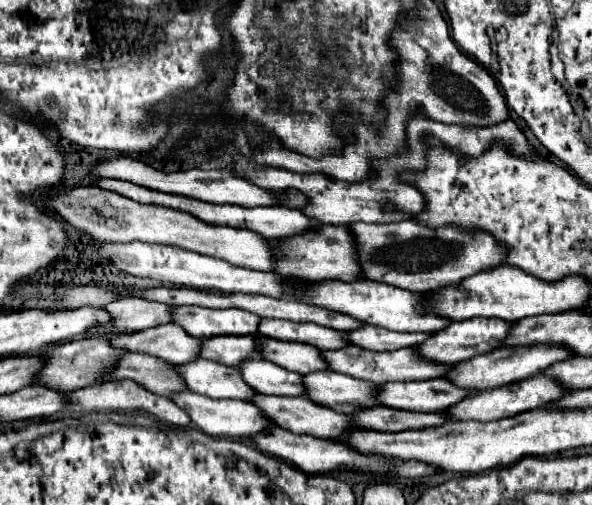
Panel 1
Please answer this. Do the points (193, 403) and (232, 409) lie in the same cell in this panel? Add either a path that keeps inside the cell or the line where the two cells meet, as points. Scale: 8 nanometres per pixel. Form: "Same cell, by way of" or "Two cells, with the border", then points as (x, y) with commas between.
Same cell, by way of (213, 407)

